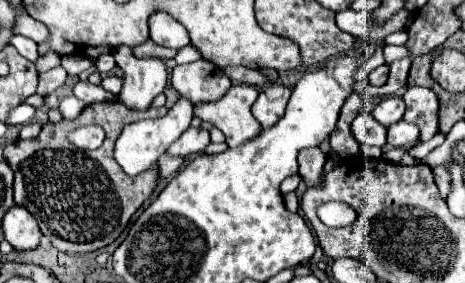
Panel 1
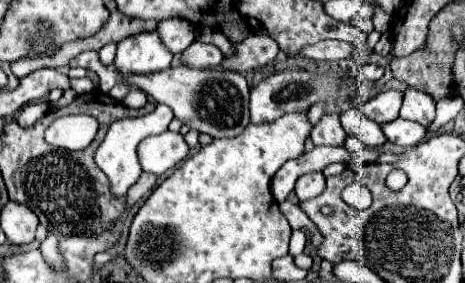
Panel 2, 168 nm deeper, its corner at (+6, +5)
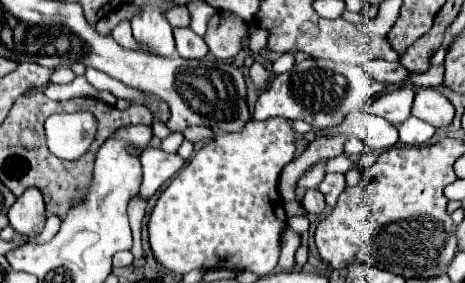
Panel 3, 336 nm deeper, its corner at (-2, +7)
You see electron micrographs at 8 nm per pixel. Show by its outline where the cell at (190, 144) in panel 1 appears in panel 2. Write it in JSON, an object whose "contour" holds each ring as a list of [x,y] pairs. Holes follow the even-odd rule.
{"contour":[[[164,131],[156,137],[148,137],[138,147],[138,159],[140,167],[146,173],[152,173],[156,177],[164,175],[168,169],[176,167],[186,155],[188,145],[180,133]]]}

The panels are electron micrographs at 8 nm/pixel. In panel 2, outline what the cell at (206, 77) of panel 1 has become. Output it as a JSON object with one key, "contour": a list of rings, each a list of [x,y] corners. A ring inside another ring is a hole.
{"contour":[[[194,41],[184,53],[182,53],[182,61],[188,67],[196,67],[196,69],[212,69],[218,67],[222,63],[224,55],[216,45],[208,45],[202,41]]]}

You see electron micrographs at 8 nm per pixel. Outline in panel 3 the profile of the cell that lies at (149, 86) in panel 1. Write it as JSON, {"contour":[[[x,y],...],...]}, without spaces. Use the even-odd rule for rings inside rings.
{"contour":[[[142,7],[140,17],[132,19],[132,33],[136,43],[148,51],[148,53],[156,53],[160,57],[172,57],[176,51],[174,45],[174,35],[172,35],[172,27],[168,21],[164,21],[164,17],[160,17],[160,13],[168,9],[168,7]]]}

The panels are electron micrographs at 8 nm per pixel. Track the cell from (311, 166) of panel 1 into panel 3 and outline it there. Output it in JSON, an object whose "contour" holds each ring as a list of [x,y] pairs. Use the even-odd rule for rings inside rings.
{"contour":[[[308,189],[304,199],[302,199],[302,205],[308,213],[324,213],[326,211],[326,203],[324,203],[324,195],[318,191],[318,189]]]}

